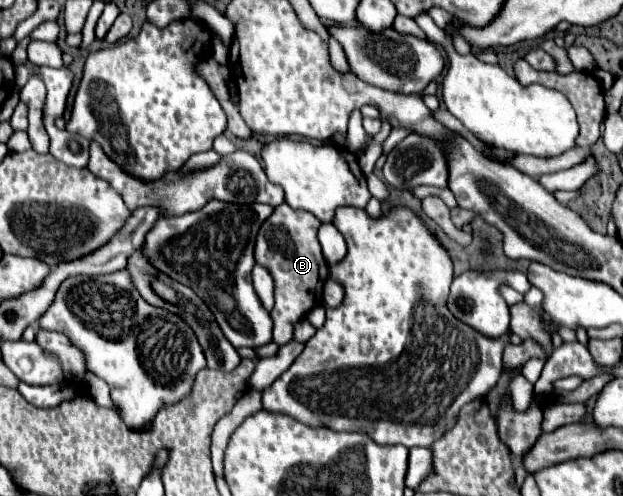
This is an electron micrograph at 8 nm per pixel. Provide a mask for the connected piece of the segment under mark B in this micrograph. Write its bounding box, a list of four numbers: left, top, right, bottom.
[254,203,328,345]

